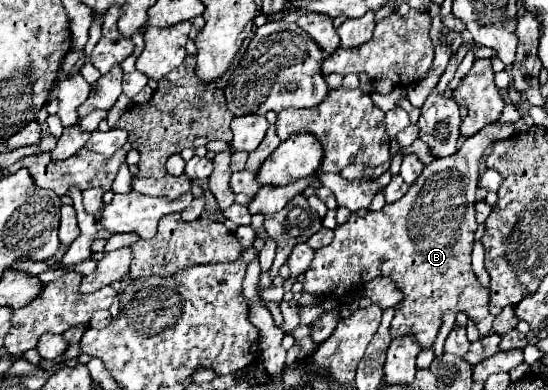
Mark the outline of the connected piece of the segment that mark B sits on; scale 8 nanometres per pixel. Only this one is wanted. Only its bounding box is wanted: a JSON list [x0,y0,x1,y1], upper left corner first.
[303,123,513,349]

